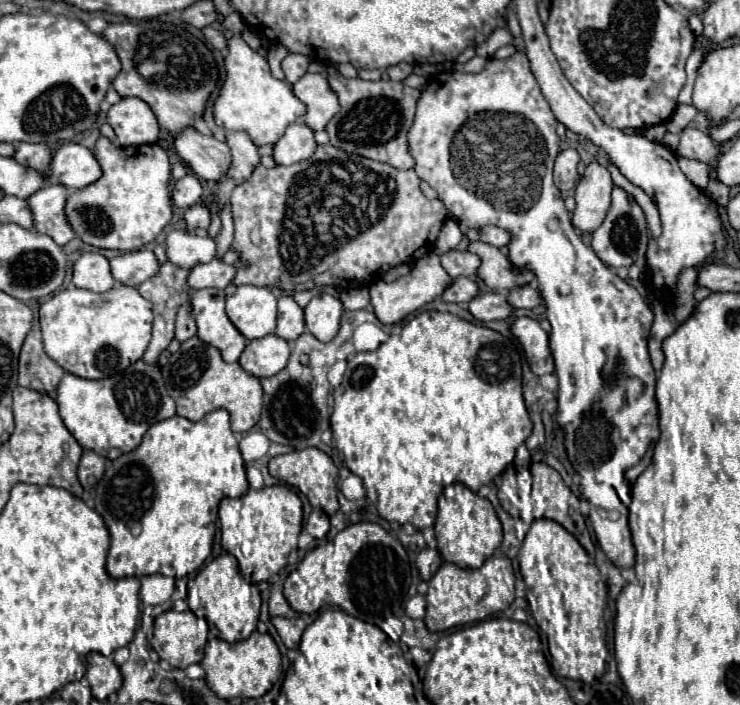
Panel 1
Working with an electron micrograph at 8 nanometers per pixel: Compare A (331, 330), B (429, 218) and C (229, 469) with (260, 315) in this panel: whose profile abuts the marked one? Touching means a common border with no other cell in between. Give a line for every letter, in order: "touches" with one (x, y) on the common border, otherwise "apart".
A: apart
B: touches (254, 284)
C: apart

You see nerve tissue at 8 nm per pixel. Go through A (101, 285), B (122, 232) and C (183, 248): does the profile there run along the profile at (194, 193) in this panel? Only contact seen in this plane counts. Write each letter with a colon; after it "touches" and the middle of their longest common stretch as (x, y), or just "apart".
A: apart
B: touches (171, 196)
C: apart

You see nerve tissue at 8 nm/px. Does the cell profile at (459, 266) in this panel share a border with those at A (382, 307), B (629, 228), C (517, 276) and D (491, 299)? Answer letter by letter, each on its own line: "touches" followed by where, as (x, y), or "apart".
A: touches (444, 268)
B: apart
C: touches (480, 260)
D: apart

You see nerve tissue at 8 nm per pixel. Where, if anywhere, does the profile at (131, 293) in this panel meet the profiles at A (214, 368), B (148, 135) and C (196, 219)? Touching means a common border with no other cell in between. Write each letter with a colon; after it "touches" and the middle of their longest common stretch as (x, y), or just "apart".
A: apart
B: apart
C: apart

